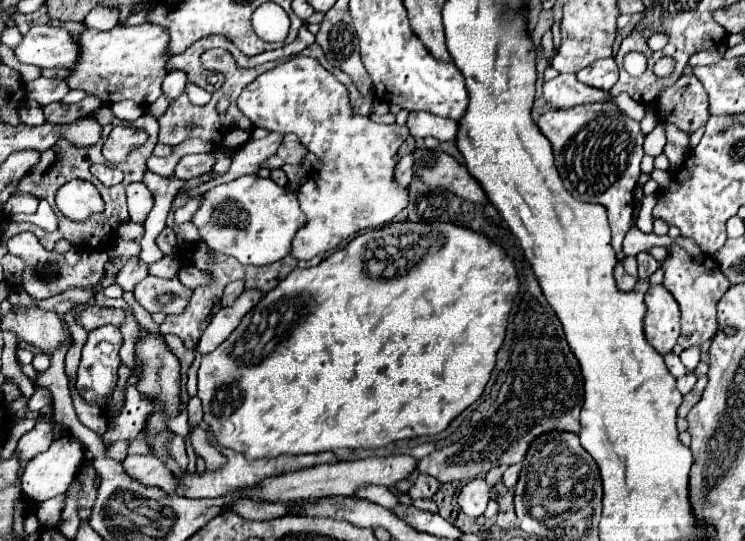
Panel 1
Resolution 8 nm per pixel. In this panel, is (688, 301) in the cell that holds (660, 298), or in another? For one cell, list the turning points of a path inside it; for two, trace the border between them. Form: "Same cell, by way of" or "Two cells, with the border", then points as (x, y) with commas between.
Two cells, with the border (663, 283), (663, 285), (671, 292), (671, 295), (675, 297), (677, 303), (679, 304), (681, 332), (678, 338), (678, 343)

